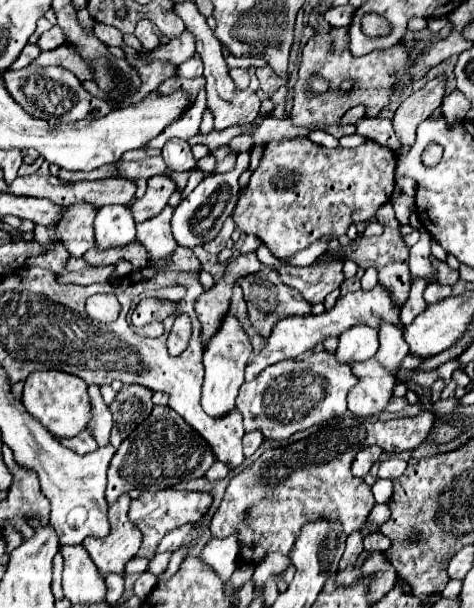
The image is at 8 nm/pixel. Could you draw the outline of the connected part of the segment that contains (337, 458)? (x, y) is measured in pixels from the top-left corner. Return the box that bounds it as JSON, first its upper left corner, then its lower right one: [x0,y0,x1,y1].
[210,411,436,565]

